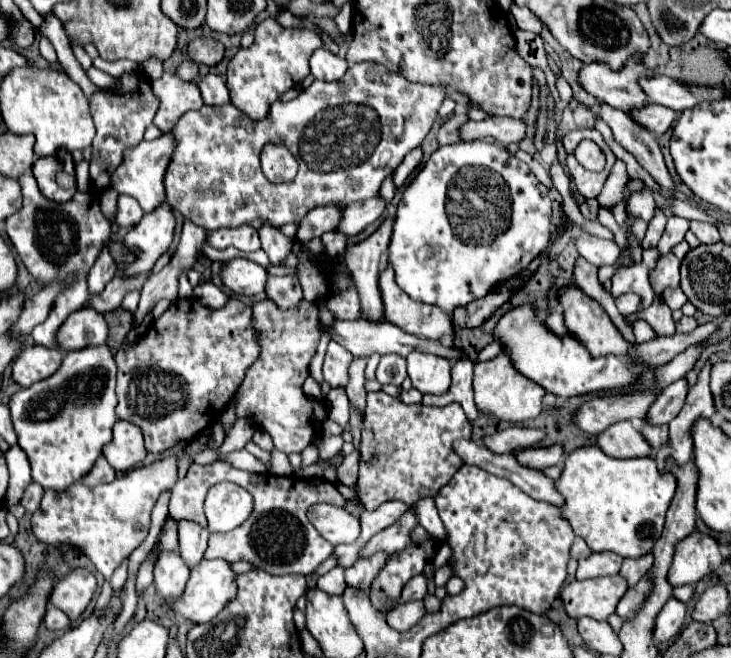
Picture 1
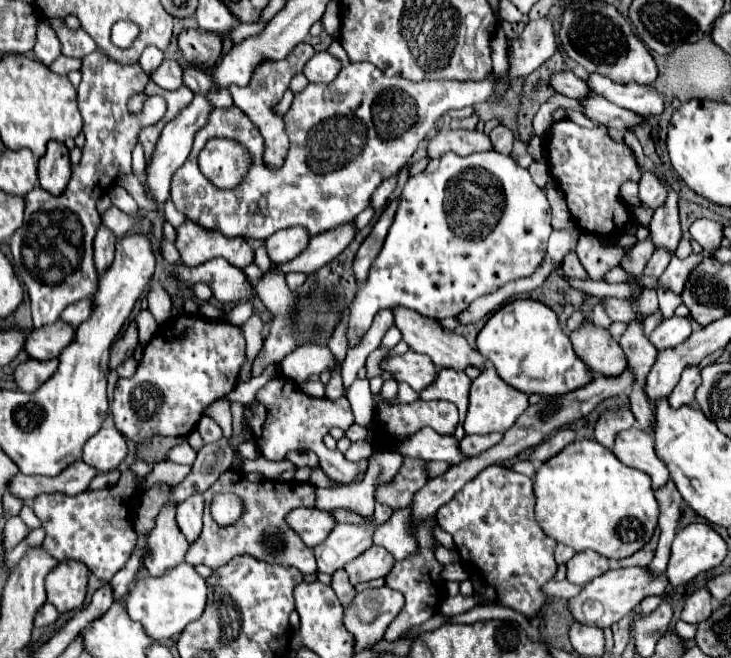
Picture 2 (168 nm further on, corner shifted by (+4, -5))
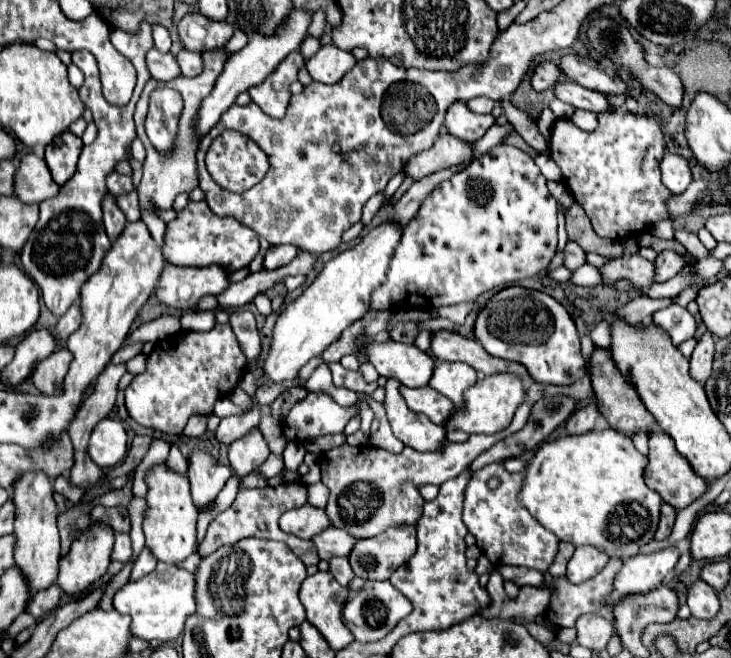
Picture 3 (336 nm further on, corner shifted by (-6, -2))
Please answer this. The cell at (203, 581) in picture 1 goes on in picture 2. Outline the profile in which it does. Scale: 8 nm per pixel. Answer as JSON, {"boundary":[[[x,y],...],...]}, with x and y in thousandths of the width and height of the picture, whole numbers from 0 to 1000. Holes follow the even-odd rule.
{"boundary":[[[249,854],[246,860],[230,866],[222,878],[208,878],[208,875],[192,878],[189,888],[170,906],[175,936],[181,942],[194,945],[197,957],[211,973],[246,964],[257,945],[271,942],[276,936],[282,912],[285,912],[285,888],[257,854]]]}

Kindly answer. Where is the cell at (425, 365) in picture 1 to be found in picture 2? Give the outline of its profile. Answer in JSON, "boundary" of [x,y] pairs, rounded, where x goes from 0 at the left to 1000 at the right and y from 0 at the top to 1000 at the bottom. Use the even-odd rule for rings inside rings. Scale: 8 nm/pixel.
{"boundary":[[[558,532],[550,541],[525,544],[523,562],[534,562],[539,568],[542,581],[555,581],[569,596],[577,596],[580,590],[585,590],[599,571],[599,559],[591,553],[591,547],[585,541],[569,538],[564,532]]]}

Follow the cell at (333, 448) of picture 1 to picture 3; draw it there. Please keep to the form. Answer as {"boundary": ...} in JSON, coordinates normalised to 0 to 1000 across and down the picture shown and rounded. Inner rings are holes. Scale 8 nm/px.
{"boundary":[[[394,670],[394,676],[391,676],[386,695],[389,695],[389,707],[391,707],[391,713],[405,716],[408,707],[413,704],[413,698],[416,698],[416,685],[413,685],[413,688],[410,688],[410,685],[402,685],[402,682],[399,682],[399,670]]]}

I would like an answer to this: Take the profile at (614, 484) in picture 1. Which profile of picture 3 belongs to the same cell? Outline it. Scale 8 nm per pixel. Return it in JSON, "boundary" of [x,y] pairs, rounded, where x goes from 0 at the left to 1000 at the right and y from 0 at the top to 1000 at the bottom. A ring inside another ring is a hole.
{"boundary":[[[840,652],[804,655],[796,661],[772,661],[747,670],[736,679],[733,691],[717,713],[717,731],[709,749],[711,767],[717,767],[731,789],[736,789],[750,807],[755,807],[766,822],[782,825],[785,831],[810,828],[832,840],[832,847],[859,850],[870,843],[881,828],[895,819],[900,804],[906,758],[897,746],[886,743],[881,734],[881,710],[886,695],[870,685],[862,664]]]}

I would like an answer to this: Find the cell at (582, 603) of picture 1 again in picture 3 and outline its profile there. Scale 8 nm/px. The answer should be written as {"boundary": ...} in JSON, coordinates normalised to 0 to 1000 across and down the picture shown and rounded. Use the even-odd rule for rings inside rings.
{"boundary":[[[927,831],[859,847],[840,880],[840,898],[832,910],[832,922],[837,926],[837,919],[859,901],[884,901],[897,895],[906,880],[922,865],[927,847]]]}

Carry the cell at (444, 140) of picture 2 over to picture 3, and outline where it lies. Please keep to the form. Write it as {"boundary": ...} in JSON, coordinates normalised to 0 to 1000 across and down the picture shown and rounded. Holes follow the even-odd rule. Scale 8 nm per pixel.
{"boundary":[[[602,205],[591,220],[591,226],[564,236],[564,242],[558,242],[558,251],[553,251],[550,263],[564,275],[575,275],[583,266],[610,257],[613,251],[627,251],[637,245],[643,236],[646,229],[640,217],[616,205]]]}

